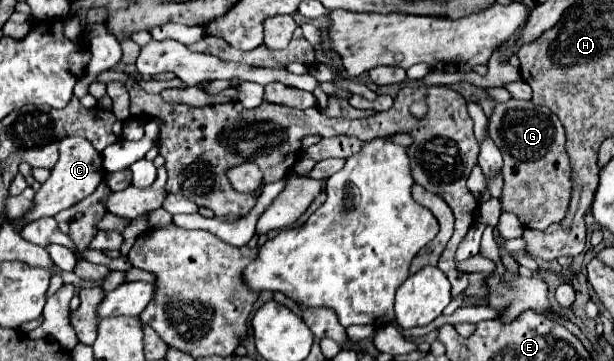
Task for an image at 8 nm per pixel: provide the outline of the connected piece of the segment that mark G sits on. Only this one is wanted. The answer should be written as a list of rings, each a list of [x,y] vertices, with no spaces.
[[[509,99],[505,103],[497,103],[491,117],[489,117],[489,133],[495,141],[495,145],[503,153],[503,191],[501,191],[501,211],[515,213],[525,227],[545,231],[551,223],[557,223],[565,217],[567,205],[569,205],[569,157],[565,151],[565,131],[557,115],[549,111],[549,107],[535,105],[533,101],[521,101],[521,99]]]

